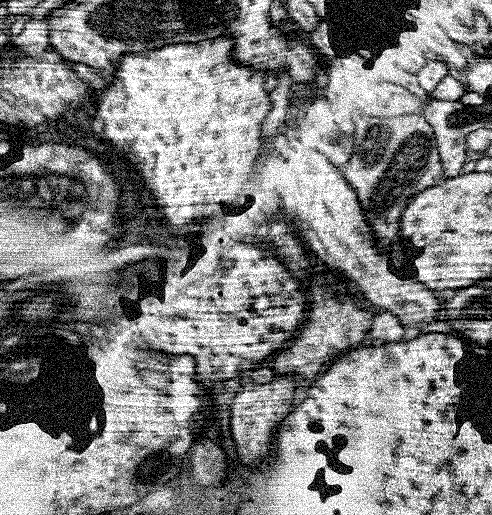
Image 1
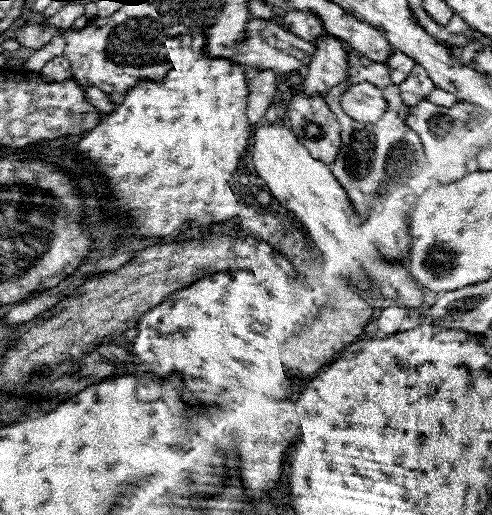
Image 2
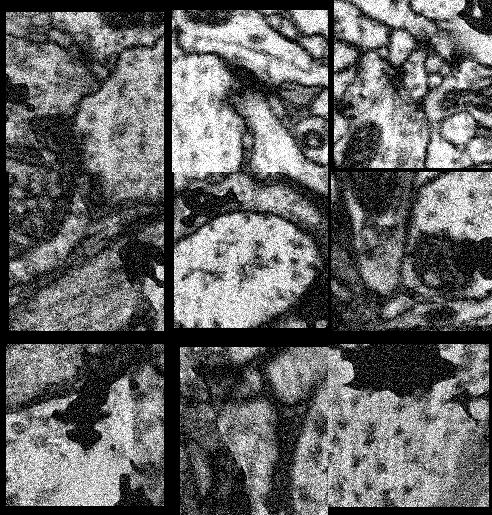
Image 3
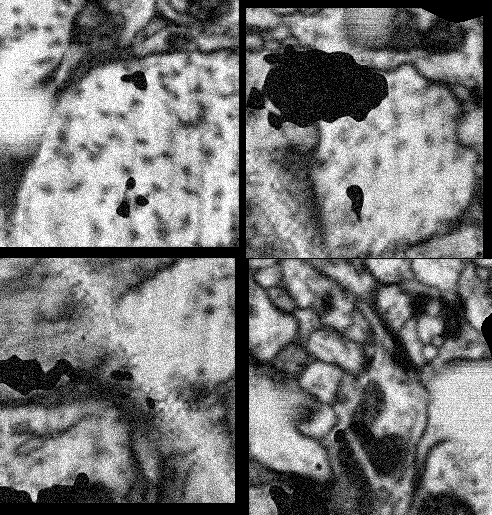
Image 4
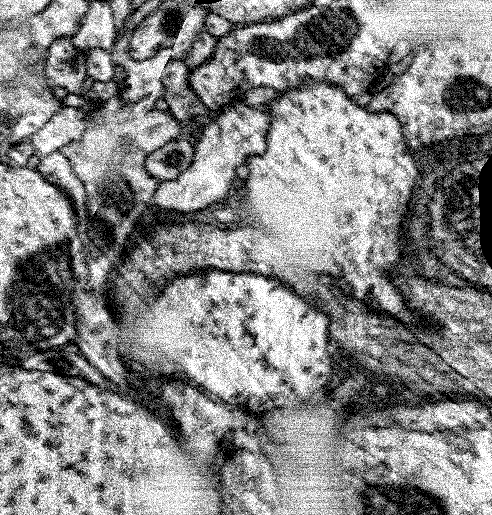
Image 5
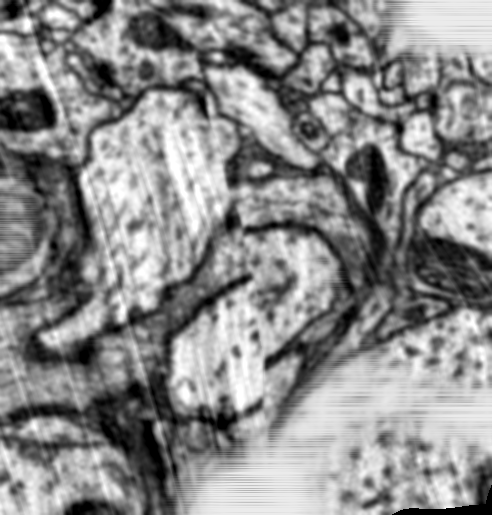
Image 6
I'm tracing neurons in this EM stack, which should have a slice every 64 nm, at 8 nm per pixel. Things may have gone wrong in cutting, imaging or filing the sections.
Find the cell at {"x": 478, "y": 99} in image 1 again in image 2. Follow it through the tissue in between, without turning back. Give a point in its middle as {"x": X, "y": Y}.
{"x": 438, "y": 97}

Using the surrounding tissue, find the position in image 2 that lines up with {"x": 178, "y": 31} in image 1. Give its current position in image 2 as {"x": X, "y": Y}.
{"x": 168, "y": 18}

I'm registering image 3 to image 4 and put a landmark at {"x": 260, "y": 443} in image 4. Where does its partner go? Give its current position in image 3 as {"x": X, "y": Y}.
{"x": 268, "y": 167}

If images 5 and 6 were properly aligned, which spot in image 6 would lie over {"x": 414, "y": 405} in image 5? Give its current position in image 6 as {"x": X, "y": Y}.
{"x": 87, "y": 415}

